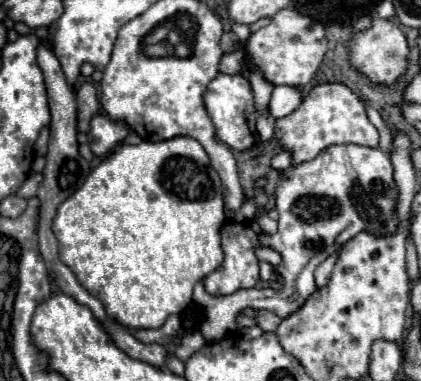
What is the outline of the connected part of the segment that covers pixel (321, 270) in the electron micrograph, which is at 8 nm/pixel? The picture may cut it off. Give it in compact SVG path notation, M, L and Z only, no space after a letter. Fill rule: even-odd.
M340 252L328 256L328 258L326 258L318 268L316 268L314 278L316 278L316 286L318 286L318 288L322 288L324 284L328 284L330 274L332 274L332 268L334 268L334 264L336 264L336 260L338 260L338 254L340 254Z

